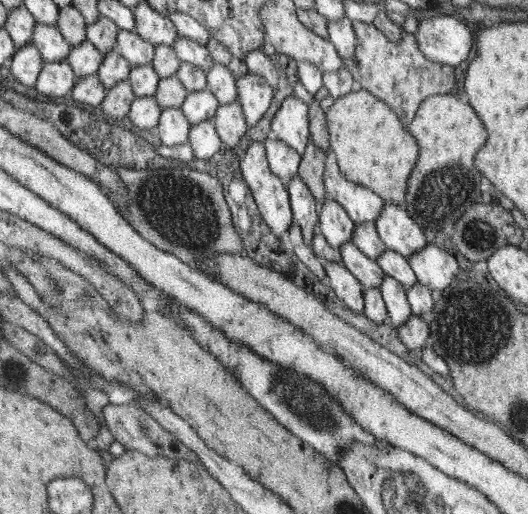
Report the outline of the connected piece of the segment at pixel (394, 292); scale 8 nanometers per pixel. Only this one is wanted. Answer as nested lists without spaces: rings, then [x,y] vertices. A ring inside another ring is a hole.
[[[386,275],[382,278],[379,285],[385,306],[387,307],[387,316],[392,321],[395,329],[400,329],[408,317],[412,317],[411,305],[407,300],[407,292],[403,285],[393,277]]]

